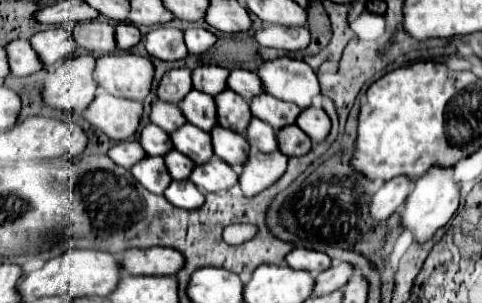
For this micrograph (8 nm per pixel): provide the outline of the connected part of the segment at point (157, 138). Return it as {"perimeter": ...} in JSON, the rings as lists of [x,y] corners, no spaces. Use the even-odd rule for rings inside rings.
{"perimeter":[[[153,123],[147,125],[141,131],[139,141],[141,141],[145,153],[149,153],[149,155],[163,155],[163,153],[167,153],[167,151],[173,149],[171,137],[163,129],[159,129],[157,125],[153,125]]]}

